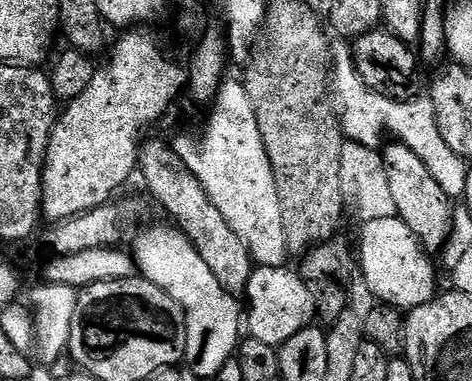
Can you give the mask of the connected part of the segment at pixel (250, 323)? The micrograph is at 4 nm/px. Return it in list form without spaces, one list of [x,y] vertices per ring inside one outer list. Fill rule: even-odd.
[[[259,266],[252,269],[245,295],[245,330],[250,337],[276,348],[288,342],[297,332],[316,321],[313,296],[298,273],[282,266]]]

